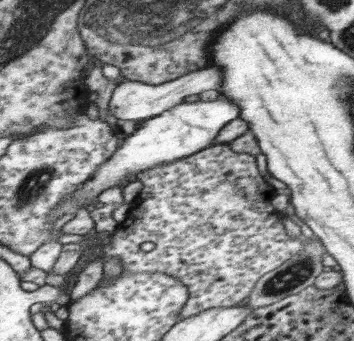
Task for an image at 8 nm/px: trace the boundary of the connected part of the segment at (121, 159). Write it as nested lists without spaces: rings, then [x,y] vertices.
[[[220,94],[214,101],[194,100],[192,103],[182,101],[156,117],[139,122],[132,134],[121,136],[120,144],[114,154],[94,170],[94,175],[84,182],[84,186],[80,186],[72,194],[66,194],[52,208],[52,212],[48,214],[48,223],[54,223],[64,215],[73,215],[80,208],[86,208],[90,203],[97,202],[96,199],[102,191],[120,185],[130,175],[172,164],[207,149],[207,146],[214,144],[220,130],[239,115],[240,106],[234,100]]]

